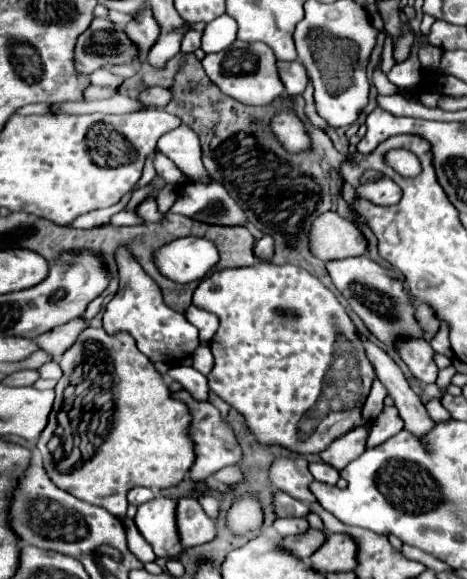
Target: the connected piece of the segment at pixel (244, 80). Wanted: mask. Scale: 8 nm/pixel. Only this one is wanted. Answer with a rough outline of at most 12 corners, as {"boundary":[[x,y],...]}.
{"boundary":[[234,41],[202,59],[210,81],[244,103],[284,93],[264,43]]}

